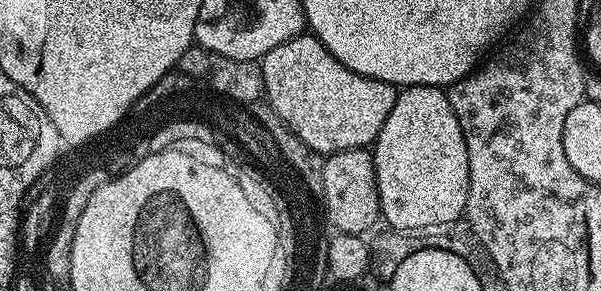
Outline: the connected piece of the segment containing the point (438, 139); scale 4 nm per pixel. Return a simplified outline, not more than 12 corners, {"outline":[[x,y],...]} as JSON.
{"outline":[[408,86],[373,143],[393,229],[462,219],[469,152],[446,89]]}

